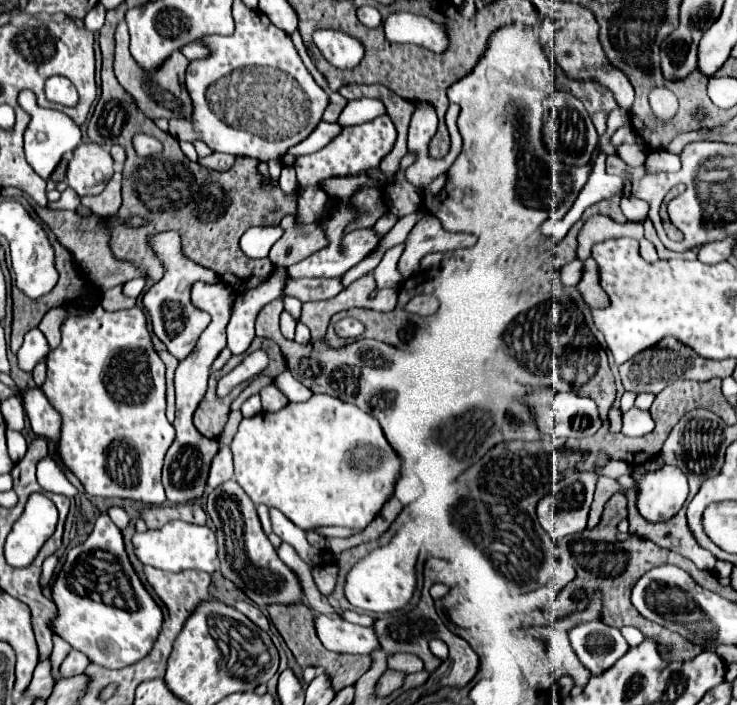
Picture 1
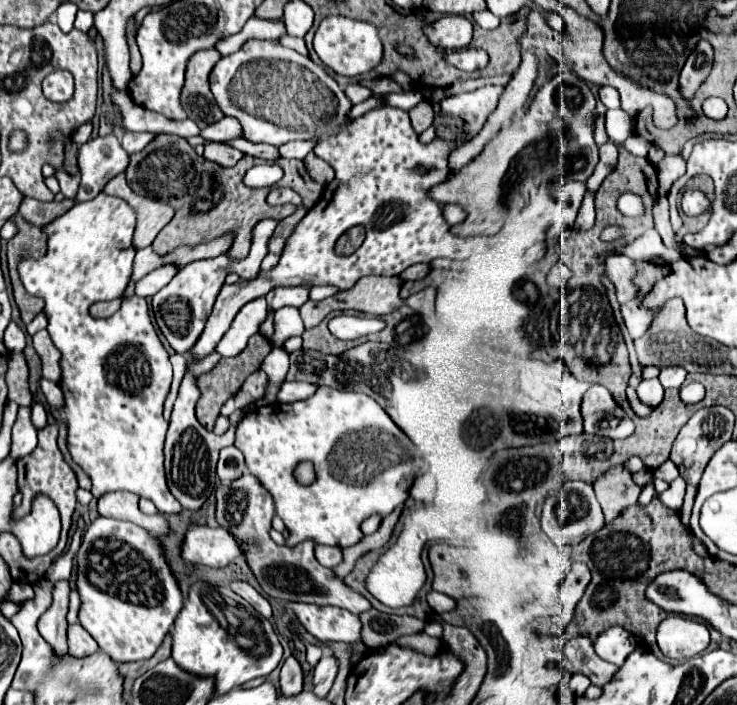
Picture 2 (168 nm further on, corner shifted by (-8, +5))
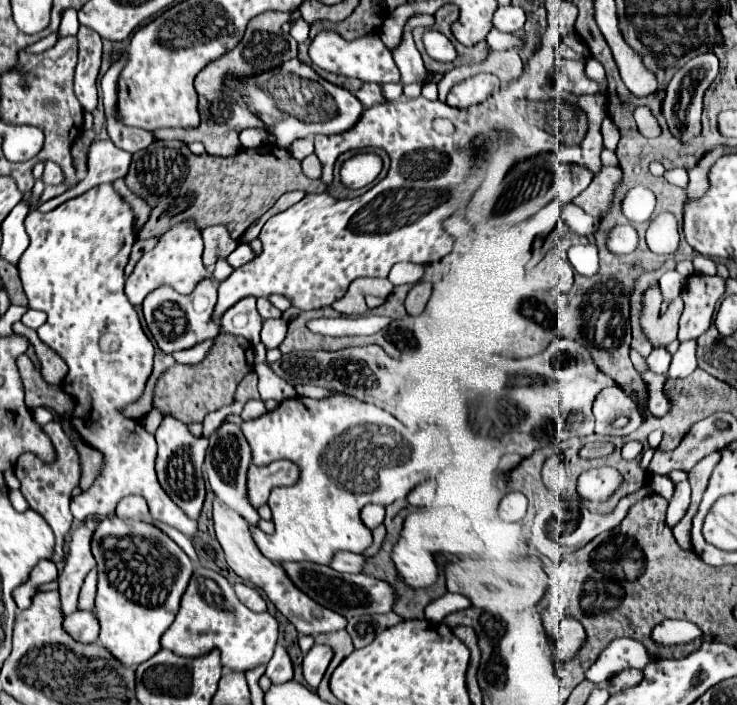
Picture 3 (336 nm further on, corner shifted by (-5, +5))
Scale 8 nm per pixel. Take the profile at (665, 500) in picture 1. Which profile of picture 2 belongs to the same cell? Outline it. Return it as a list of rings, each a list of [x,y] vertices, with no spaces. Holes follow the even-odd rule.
[[[677,477],[675,481],[671,481],[669,487],[667,487],[667,491],[659,493],[659,501],[665,507],[673,509],[673,511],[677,511],[683,505],[683,497],[685,497],[685,481],[681,477]]]

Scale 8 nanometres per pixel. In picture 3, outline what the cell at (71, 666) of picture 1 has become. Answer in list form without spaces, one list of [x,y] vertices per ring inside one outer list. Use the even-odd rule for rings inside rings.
[[[94,609],[76,611],[66,617],[64,629],[82,643],[94,643],[98,639],[98,617],[94,617]]]

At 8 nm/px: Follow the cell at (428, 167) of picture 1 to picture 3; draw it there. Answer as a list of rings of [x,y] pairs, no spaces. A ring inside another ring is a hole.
[[[478,73],[462,83],[456,83],[450,93],[446,103],[452,107],[468,107],[478,101],[484,101],[496,87],[500,87],[500,79],[490,73]]]

